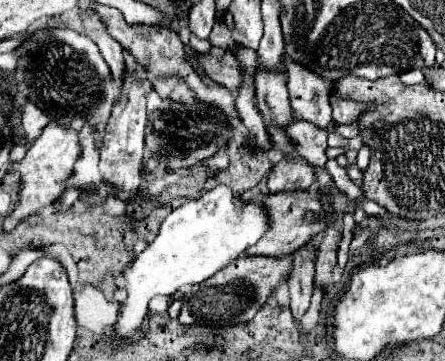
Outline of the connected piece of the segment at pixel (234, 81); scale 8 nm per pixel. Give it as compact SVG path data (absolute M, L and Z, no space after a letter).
M211 48L209 54L203 54L199 62L191 60L193 68L199 72L203 70L211 80L223 84L229 90L239 90L243 84L243 70L239 68L239 62L233 52L221 50L221 48Z

